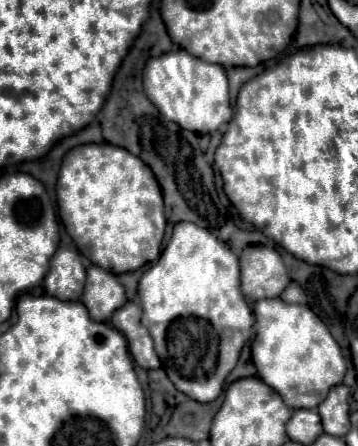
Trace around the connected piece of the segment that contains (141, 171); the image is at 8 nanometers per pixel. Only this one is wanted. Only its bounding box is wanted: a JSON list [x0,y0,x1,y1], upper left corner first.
[55,143,165,275]

